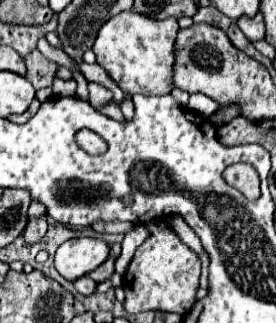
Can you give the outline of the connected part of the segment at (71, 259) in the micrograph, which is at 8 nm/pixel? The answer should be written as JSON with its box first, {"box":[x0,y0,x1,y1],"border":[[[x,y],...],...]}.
{"box":[55,238,109,280],"border":[[[73,238],[63,242],[55,252],[55,268],[67,280],[77,280],[97,266],[101,266],[109,256],[109,246],[99,238]]]}

